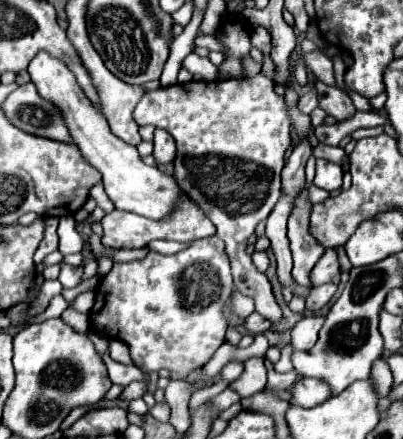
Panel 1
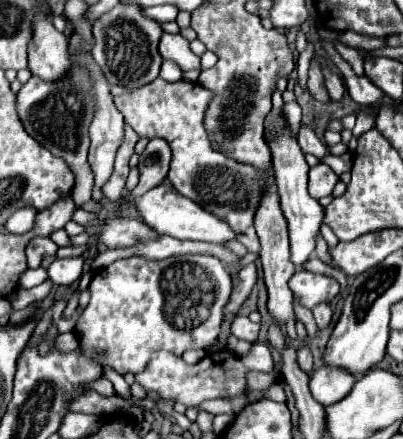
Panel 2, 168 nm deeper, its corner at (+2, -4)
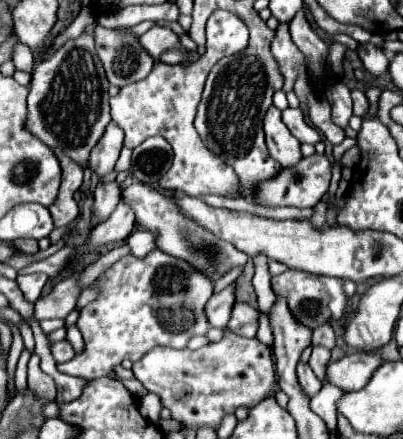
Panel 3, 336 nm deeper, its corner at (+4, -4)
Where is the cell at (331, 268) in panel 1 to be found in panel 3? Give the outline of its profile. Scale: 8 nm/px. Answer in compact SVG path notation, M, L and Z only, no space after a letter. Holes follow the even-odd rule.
M290 268L272 278L274 294L286 298L292 316L300 324L308 326L310 330L318 328L322 324L328 324L332 320L340 320L344 316L348 300L346 300L342 286L344 286L344 280L328 278L328 276L316 276L316 274L308 274L308 272L300 272L300 270L290 270Z

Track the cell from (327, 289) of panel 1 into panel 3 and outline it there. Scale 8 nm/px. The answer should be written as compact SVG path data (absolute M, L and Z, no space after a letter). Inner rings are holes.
M324 324L324 326L318 326L314 332L312 332L312 346L324 346L328 350L332 350L336 344L336 338L334 338L334 330L330 324Z

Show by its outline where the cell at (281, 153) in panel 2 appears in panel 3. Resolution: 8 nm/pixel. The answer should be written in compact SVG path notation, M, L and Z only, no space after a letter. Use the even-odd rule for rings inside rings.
M272 106L264 116L264 132L266 132L266 144L270 150L270 156L280 162L282 168L288 168L290 164L296 164L300 154L300 142L290 134L286 124L280 118L280 110Z

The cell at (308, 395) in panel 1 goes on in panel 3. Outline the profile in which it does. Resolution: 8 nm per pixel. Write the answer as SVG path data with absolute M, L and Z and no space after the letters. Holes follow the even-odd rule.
M354 352L328 364L328 380L344 392L362 390L382 362L382 356L376 352Z

